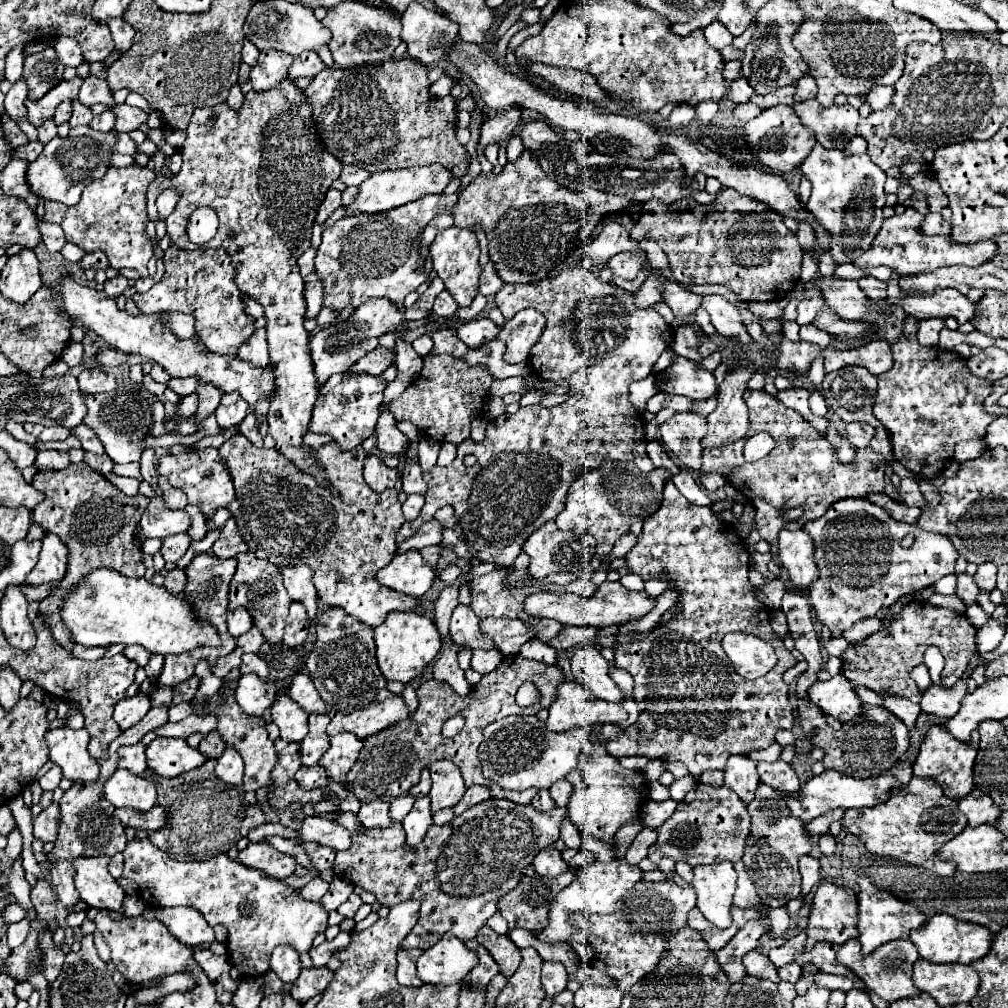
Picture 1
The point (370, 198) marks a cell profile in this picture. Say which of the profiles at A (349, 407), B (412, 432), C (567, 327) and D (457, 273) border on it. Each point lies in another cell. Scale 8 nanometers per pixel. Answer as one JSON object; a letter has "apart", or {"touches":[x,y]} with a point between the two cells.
{"A":"apart","B":"apart","C":"apart","D":"apart"}

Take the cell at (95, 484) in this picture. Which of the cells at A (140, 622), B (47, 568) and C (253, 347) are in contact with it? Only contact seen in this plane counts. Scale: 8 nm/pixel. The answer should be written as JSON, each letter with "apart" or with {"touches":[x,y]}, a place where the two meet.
{"A":{"touches":[105,567]},"B":{"touches":[66,548]},"C":"apart"}

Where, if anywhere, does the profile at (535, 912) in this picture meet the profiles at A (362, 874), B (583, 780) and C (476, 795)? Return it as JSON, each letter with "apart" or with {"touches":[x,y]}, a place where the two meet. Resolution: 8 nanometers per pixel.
{"A":{"touches":[507,892]},"B":"apart","C":"apart"}

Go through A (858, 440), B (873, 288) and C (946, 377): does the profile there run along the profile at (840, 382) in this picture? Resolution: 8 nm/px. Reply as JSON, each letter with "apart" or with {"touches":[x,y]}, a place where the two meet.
{"A":{"touches":[862,422]},"B":"apart","C":{"touches":[873,403]}}

